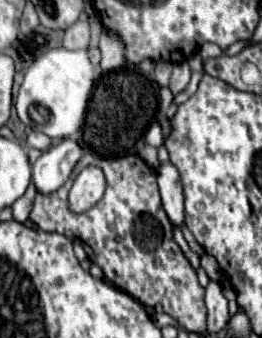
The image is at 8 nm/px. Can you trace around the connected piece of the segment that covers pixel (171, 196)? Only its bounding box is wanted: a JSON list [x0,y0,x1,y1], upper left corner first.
[157,163,185,227]

